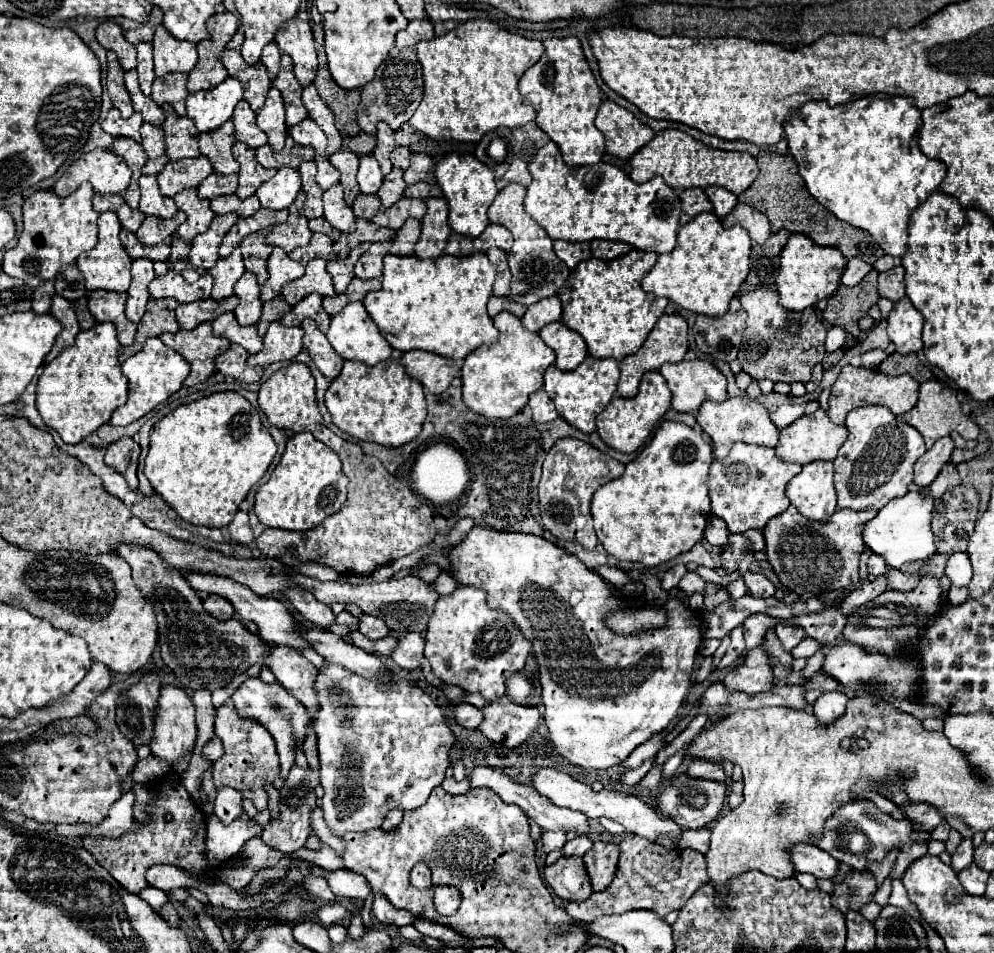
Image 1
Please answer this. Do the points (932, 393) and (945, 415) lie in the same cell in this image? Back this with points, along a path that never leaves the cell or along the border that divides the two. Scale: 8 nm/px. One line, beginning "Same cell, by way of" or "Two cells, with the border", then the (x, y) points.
Same cell, by way of (940, 404)

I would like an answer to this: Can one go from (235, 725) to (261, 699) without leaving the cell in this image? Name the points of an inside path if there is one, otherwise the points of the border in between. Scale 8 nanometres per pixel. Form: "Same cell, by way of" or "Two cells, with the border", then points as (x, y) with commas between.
Two cells, with the border (231, 698), (236, 711), (242, 717), (257, 719), (258, 723), (266, 726), (266, 729), (272, 734), (279, 755), (281, 773)

